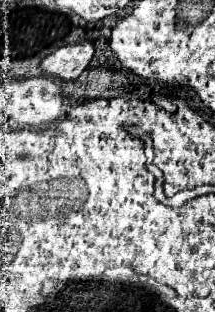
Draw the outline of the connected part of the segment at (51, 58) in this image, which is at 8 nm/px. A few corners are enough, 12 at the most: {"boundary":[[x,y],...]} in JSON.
{"boundary":[[91,43],[65,45],[41,61],[59,79],[77,79],[93,59]]}

